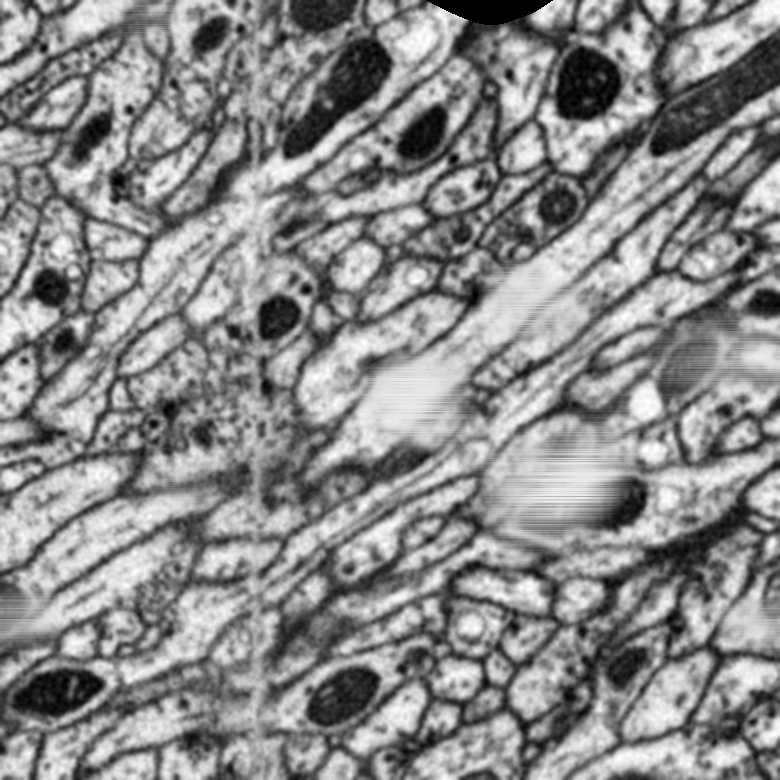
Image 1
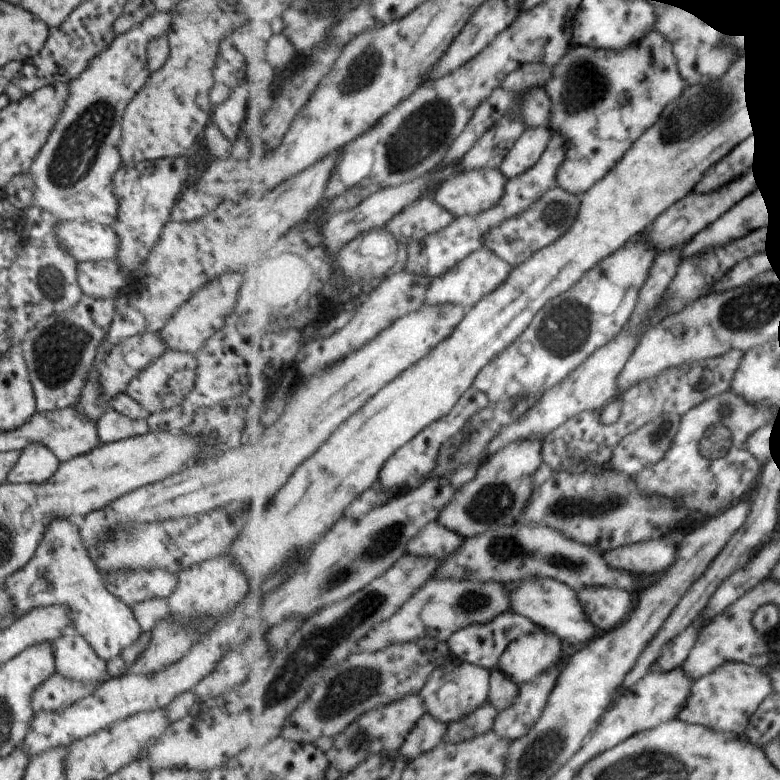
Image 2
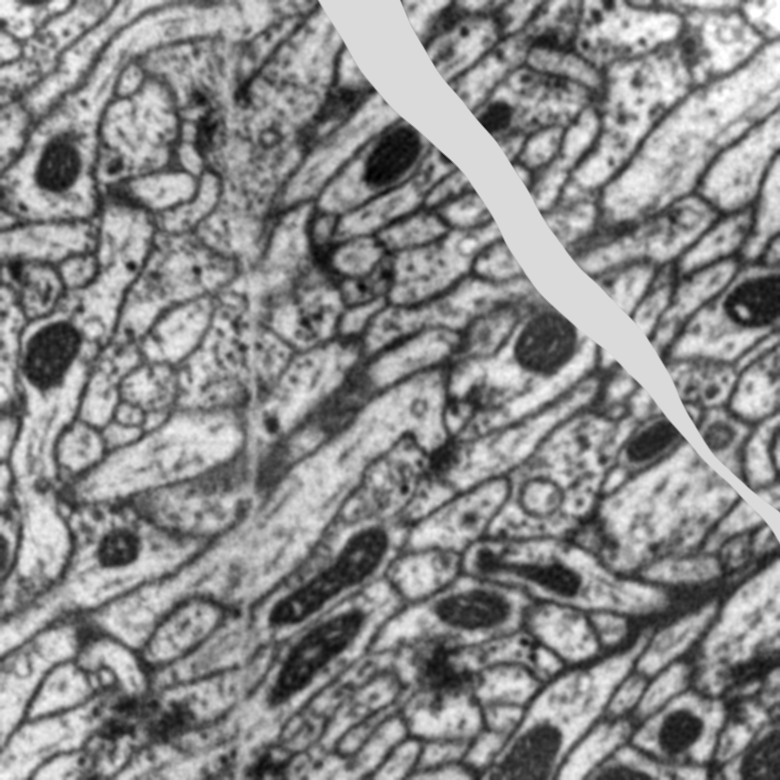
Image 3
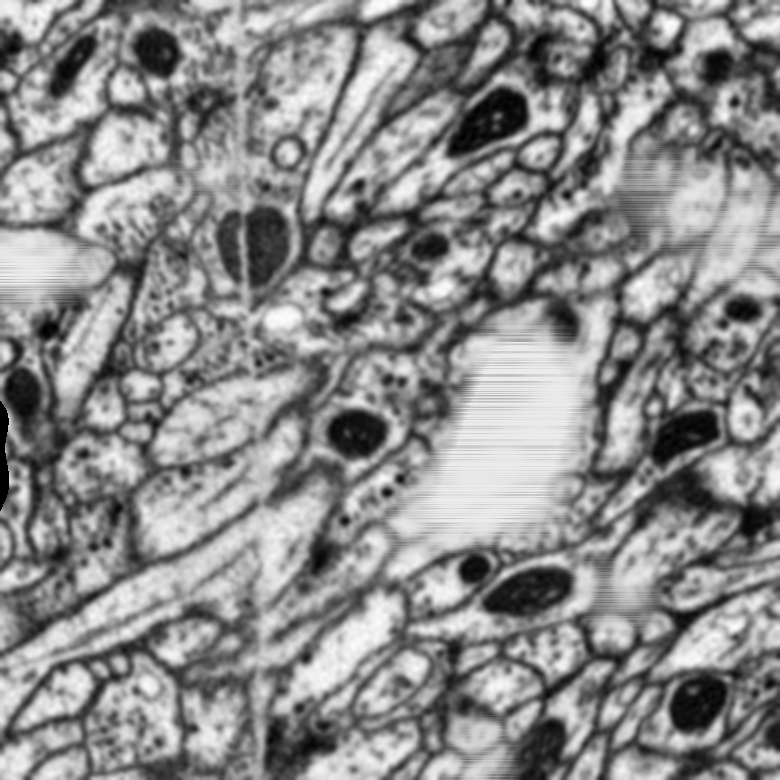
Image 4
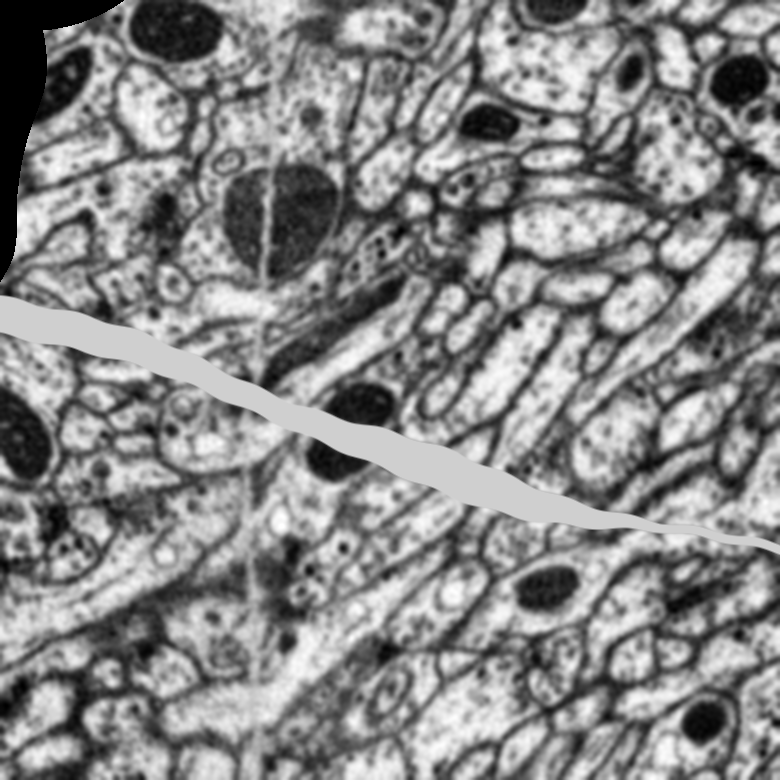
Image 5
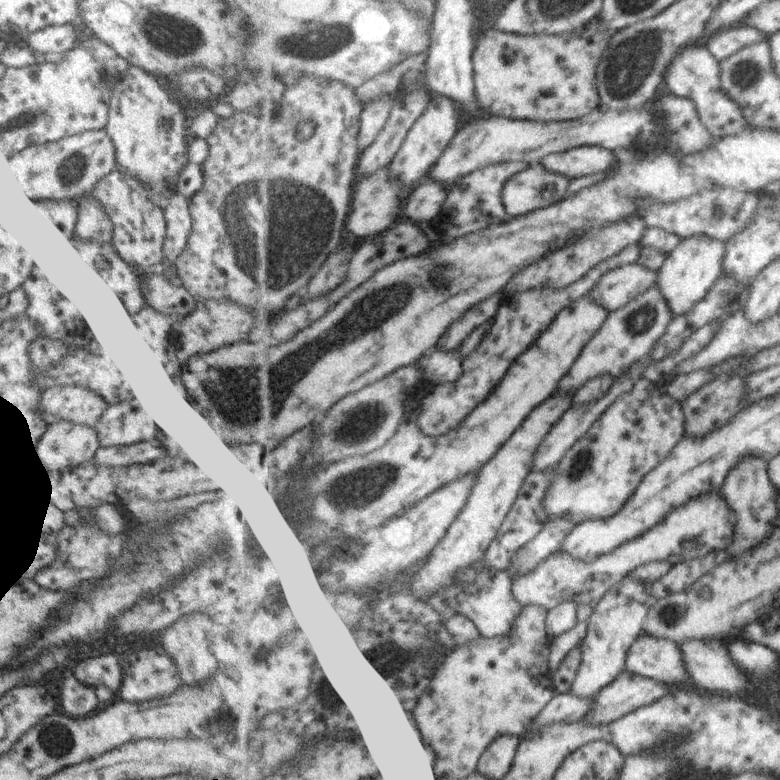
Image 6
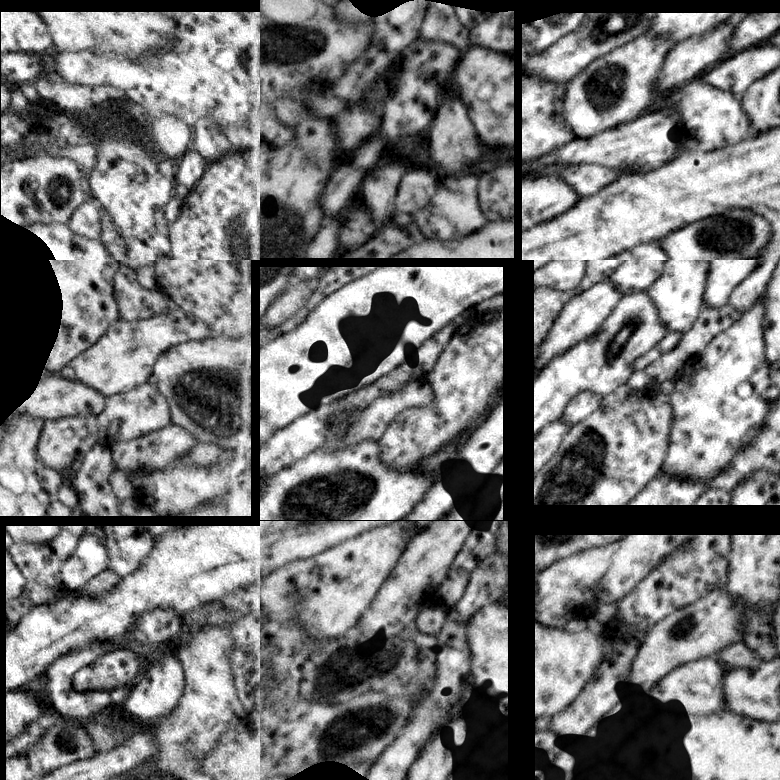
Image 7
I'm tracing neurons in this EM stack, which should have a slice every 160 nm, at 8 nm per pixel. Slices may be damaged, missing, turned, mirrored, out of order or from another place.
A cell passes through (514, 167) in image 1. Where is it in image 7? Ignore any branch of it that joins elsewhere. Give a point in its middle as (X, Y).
(589, 179)

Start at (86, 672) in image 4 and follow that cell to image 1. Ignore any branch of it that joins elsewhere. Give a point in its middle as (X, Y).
(79, 643)

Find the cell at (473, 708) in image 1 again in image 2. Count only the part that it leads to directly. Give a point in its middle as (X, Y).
(481, 723)

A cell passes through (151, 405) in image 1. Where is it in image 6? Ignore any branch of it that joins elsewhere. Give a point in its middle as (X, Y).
(69, 404)

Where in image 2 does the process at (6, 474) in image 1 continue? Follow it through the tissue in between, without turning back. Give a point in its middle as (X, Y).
(36, 464)

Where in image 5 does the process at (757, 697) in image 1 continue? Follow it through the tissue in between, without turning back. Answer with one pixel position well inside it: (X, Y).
(699, 735)

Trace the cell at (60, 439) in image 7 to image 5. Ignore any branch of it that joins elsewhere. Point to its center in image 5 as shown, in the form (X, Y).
(81, 431)

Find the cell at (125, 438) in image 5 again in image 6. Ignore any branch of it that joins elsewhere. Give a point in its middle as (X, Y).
(142, 454)

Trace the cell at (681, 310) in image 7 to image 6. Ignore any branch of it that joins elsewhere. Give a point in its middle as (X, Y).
(697, 265)

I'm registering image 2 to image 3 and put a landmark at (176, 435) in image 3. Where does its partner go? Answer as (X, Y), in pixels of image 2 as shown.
(179, 432)

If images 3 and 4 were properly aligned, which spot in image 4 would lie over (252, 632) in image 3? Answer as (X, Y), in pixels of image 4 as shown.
(269, 619)

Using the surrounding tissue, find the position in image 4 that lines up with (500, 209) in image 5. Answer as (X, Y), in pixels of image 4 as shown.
(500, 216)

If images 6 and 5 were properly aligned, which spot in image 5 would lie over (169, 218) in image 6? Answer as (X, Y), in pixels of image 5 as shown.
(161, 213)

